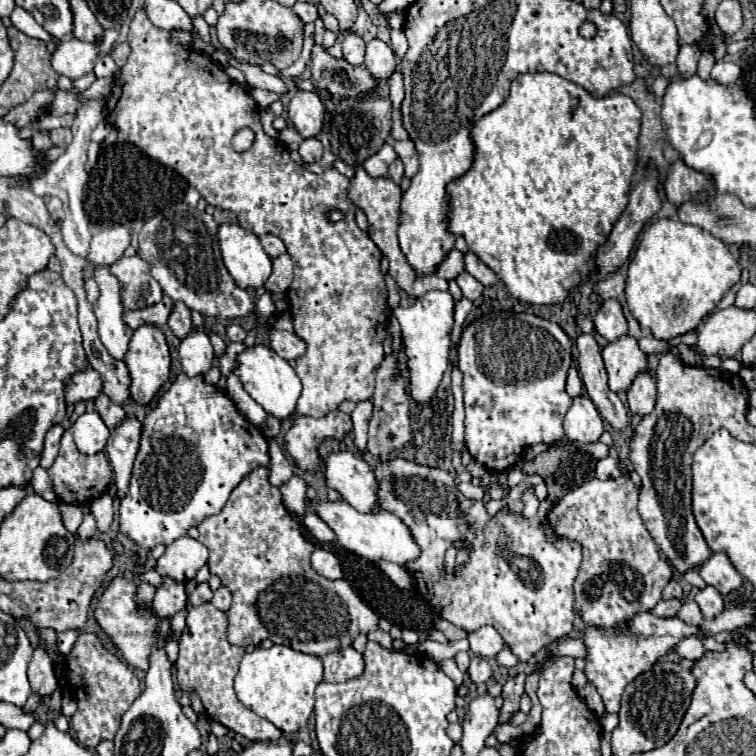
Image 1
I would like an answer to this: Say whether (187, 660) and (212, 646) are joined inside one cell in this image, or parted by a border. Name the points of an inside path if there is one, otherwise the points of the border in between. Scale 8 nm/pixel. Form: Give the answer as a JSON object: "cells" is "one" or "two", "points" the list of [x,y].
{"cells":"one","points":[[190,656],[204,638]]}

